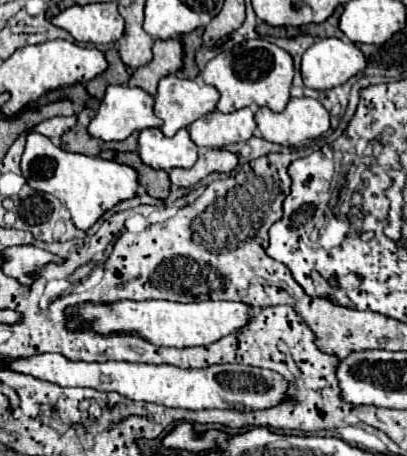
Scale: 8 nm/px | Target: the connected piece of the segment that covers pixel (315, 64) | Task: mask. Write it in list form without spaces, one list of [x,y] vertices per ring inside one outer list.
[[[322,38],[302,56],[302,80],[308,88],[328,90],[348,82],[366,68],[362,50],[340,38]]]

